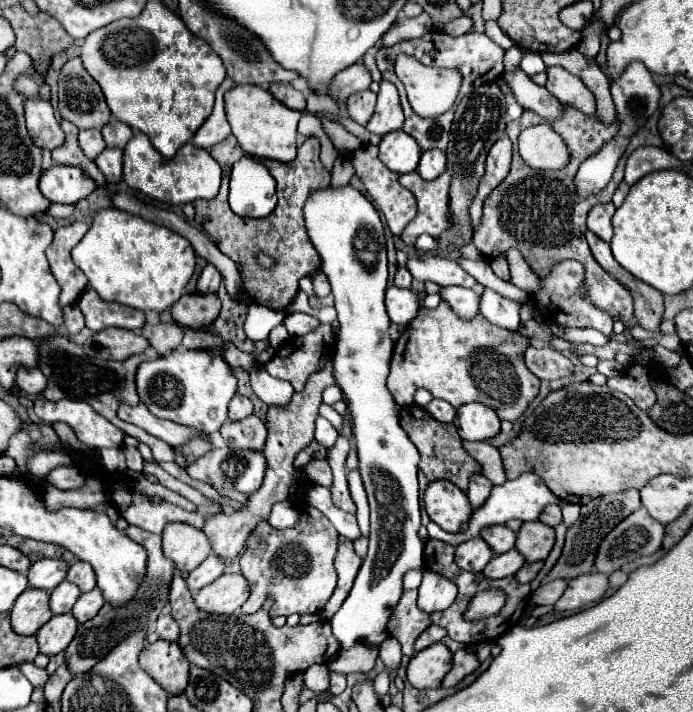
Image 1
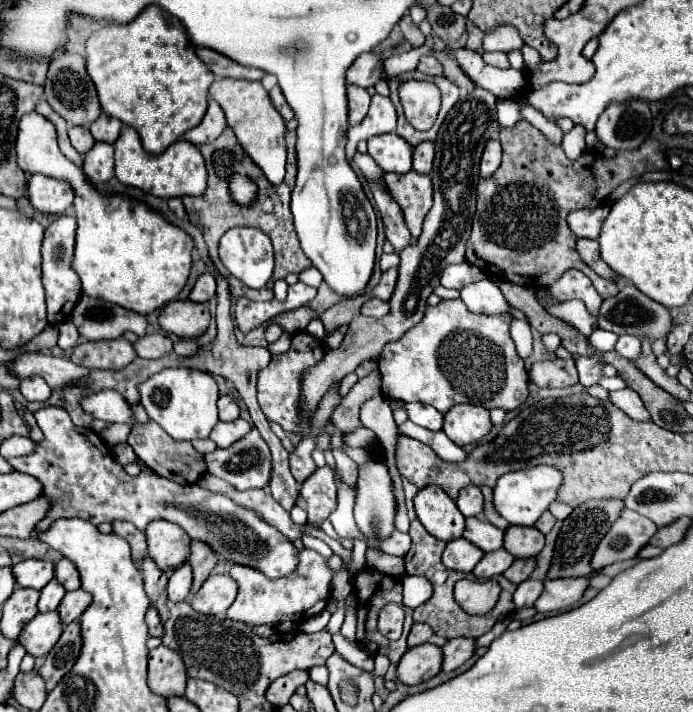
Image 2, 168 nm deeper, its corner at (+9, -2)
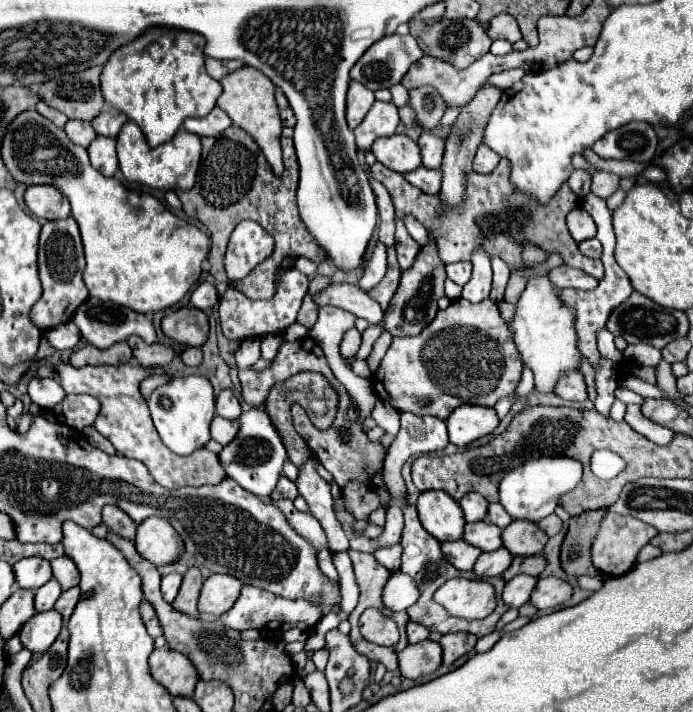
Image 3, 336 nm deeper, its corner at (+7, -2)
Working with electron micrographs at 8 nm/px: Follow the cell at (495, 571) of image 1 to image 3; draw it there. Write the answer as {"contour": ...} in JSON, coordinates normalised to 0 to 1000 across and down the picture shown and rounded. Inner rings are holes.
{"contour":[[[720,770],[714,775],[697,775],[688,784],[683,803],[685,803],[688,812],[723,809],[737,795],[737,787],[740,787],[740,781],[729,770]]]}

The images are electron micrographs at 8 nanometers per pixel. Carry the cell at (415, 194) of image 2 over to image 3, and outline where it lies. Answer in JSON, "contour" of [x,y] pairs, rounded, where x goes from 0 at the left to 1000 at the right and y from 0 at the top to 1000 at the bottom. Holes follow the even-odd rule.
{"contour":[[[605,233],[602,239],[587,242],[584,250],[596,261],[608,264],[613,272],[631,272],[636,267],[636,239],[622,239],[622,236]]]}

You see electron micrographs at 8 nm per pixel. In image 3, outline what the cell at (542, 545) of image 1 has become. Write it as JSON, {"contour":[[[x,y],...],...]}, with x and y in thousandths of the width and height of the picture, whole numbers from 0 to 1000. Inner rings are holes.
{"contour":[[[740,730],[726,744],[726,767],[737,781],[772,781],[781,778],[792,753],[778,742],[778,736],[763,730]]]}

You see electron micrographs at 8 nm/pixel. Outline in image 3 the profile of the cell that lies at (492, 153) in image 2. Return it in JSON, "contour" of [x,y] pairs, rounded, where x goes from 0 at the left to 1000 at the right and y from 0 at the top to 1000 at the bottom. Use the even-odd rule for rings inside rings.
{"contour":[[[694,202],[685,216],[685,225],[683,225],[683,239],[691,244],[706,244],[714,239],[717,230],[720,230],[720,219],[709,208]]]}

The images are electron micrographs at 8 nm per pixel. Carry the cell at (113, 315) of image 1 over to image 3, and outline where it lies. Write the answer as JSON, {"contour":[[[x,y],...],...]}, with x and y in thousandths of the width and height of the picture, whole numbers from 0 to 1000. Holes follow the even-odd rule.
{"contour":[[[126,419],[126,424],[120,424],[120,430],[114,430],[114,435],[108,438],[105,452],[117,463],[117,472],[128,483],[134,483],[137,489],[146,489],[146,492],[157,489],[169,480],[183,478],[189,469],[203,472],[212,483],[224,480],[224,461],[218,455],[218,449],[209,441],[201,441],[201,438],[195,438],[189,433],[180,433],[175,427],[166,427],[166,424],[149,424],[149,421],[140,421],[140,419]]]}

